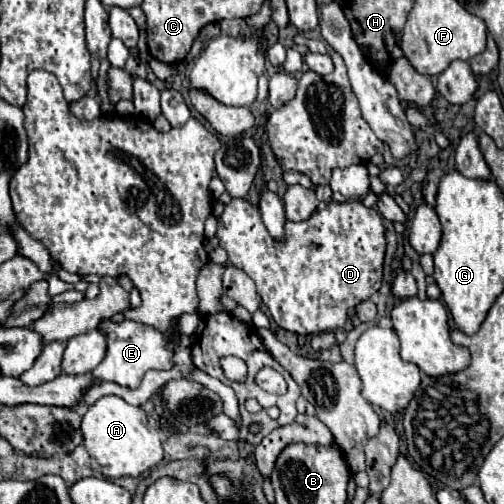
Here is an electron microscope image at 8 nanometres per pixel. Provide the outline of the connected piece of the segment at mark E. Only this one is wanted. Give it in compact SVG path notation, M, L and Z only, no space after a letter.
M105 318L99 324L99 330L103 332L103 336L107 340L107 354L105 354L103 362L91 372L93 374L93 384L115 382L119 386L137 388L147 370L151 370L151 368L157 368L157 370L159 368L171 368L173 352L165 348L167 336L153 330L151 326L137 324L137 322L131 322L131 320L113 322L111 318Z

